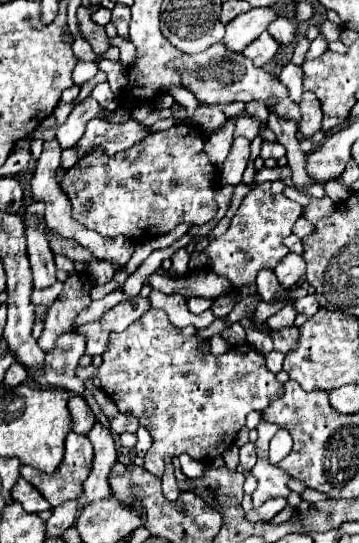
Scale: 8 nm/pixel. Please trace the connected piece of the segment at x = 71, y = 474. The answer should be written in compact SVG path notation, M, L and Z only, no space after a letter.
M68 433L66 437L66 455L58 469L50 475L30 467L20 467L20 477L34 485L50 505L60 505L70 499L78 499L82 493L82 483L90 475L92 465L92 443L88 437L78 433Z

